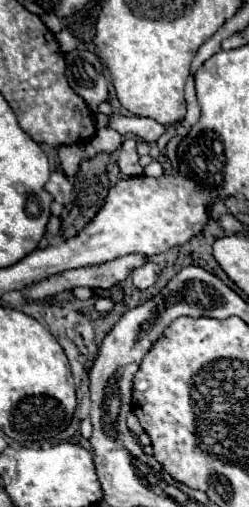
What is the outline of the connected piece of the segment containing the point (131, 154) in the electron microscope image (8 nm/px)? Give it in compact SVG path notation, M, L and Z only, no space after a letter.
M125 139L123 145L121 145L121 151L119 151L119 169L123 175L127 177L135 177L135 175L141 175L143 173L143 167L139 165L139 155L137 155L137 149L135 149L135 139Z

